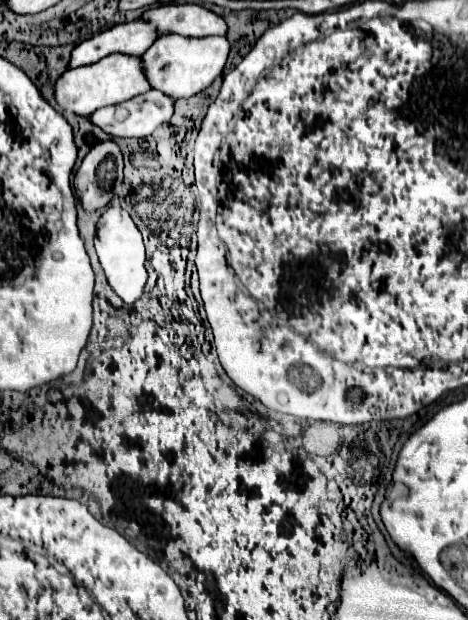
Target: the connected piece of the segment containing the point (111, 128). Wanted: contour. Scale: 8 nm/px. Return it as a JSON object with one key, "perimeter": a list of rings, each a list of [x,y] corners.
{"perimeter":[[[150,90],[146,94],[134,96],[132,100],[100,108],[90,116],[90,120],[112,138],[144,138],[152,134],[160,124],[166,124],[172,118],[172,114],[174,114],[174,98],[170,98],[160,90]]]}

